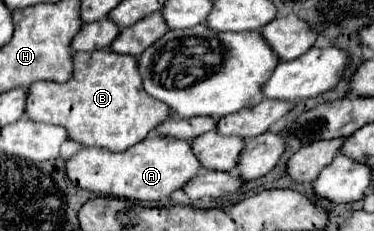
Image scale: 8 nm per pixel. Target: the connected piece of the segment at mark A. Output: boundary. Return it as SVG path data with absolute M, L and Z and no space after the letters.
M152 136L144 142L132 146L126 152L110 152L106 148L82 148L66 164L70 180L90 192L116 196L116 198L134 198L134 200L162 200L172 192L182 190L192 178L202 170L192 142L168 136Z

